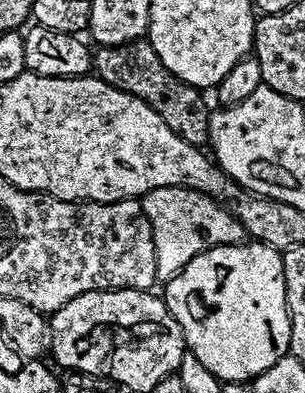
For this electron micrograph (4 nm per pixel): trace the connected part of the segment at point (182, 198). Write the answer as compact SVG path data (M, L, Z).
M173 186L173 214L153 214L149 221L155 240L157 277L161 280L174 278L197 254L212 246L238 245L239 227L236 218L224 206L194 190Z

